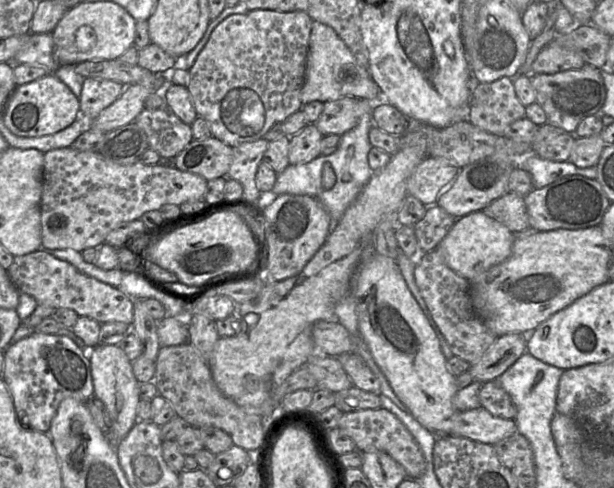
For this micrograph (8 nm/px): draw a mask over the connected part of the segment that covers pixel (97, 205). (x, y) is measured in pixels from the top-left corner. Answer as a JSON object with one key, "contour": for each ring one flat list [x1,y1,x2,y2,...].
{"contour":[[65,147,59,149,53,149,44,153,44,169,43,169,43,189,41,196,41,238,42,248,45,250,57,250,57,249,74,249,78,252,82,252,87,248,100,247,105,243,107,235,115,228,121,226,124,223,140,219,143,214,152,210,159,210,162,206,167,204,174,204,180,206,187,201,204,200,204,196,207,190,207,180,194,173,184,172,177,169,174,165,168,164,155,164,147,165,138,161,131,165,119,165,110,162,103,158,98,152,95,151,78,151,72,147]]}

